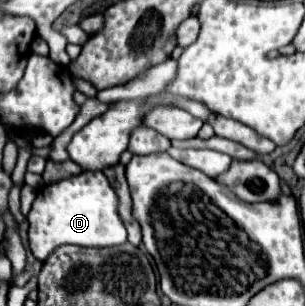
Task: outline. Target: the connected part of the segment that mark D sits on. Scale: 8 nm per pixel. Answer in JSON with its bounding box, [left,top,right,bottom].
[27,170,127,262]

